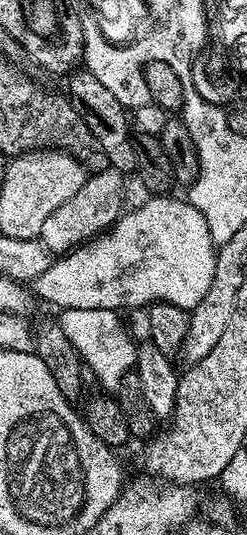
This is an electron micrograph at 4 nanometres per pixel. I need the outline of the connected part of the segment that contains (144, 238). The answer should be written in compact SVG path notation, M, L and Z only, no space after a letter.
M174 194L151 195L142 208L134 208L119 216L105 234L77 247L73 252L59 255L48 270L32 282L32 291L39 301L61 306L89 306L92 308L142 308L157 304L171 304L192 310L208 294L216 274L216 245L204 222L204 214L190 204L189 199L177 200Z

